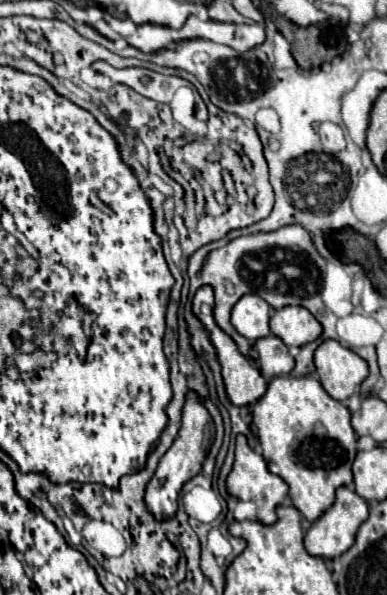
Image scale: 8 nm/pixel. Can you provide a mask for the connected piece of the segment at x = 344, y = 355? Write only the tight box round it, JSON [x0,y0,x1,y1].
[314,339,368,401]

